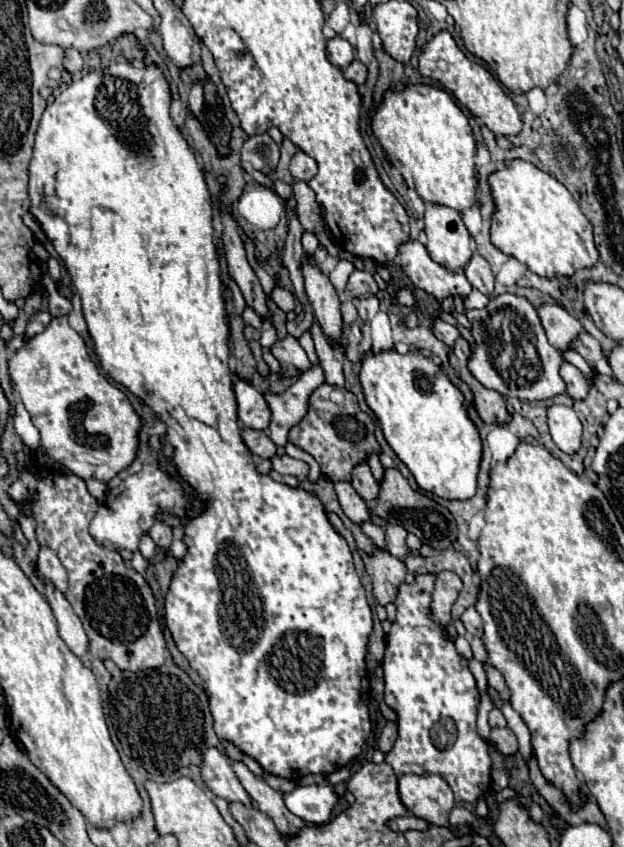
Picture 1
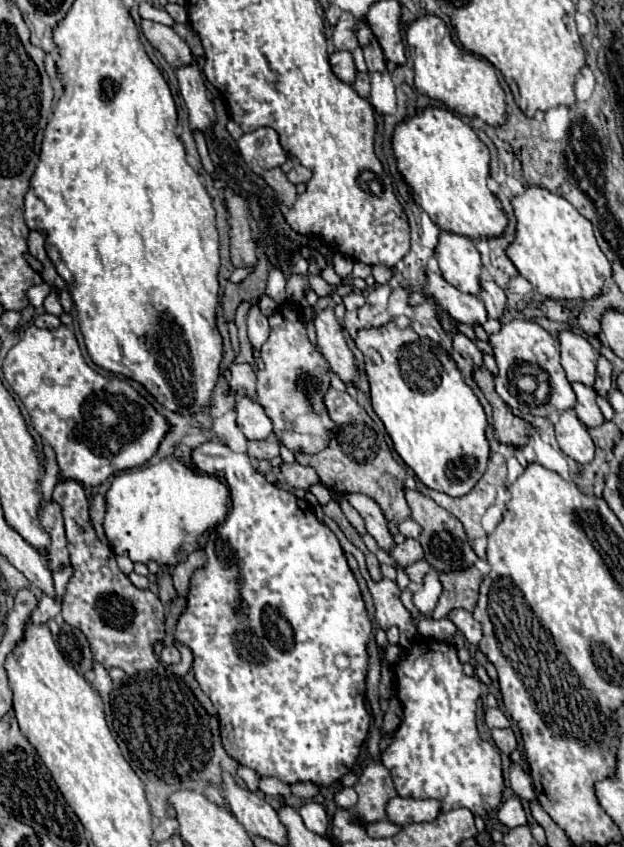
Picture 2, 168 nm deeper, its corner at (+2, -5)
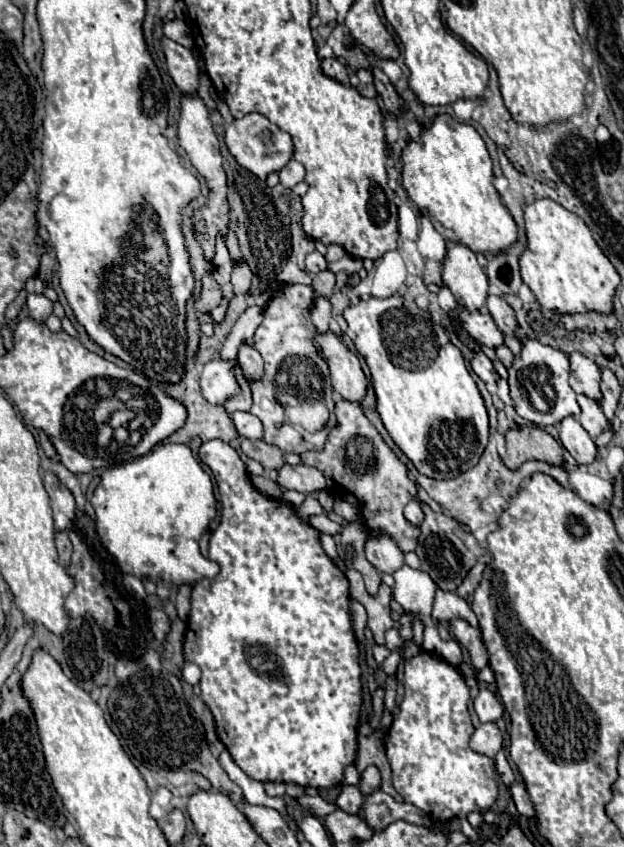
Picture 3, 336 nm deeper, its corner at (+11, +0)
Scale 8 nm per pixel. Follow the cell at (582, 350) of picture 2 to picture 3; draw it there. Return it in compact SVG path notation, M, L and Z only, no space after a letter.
M571 353L569 361L571 361L569 383L571 383L573 391L579 395L587 395L593 401L599 401L601 399L601 389L599 389L601 371L599 371L599 367L581 353Z

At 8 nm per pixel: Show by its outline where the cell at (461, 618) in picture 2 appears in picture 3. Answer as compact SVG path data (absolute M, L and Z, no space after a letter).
M437 589L435 599L433 599L433 619L439 623L449 623L451 619L467 619L473 627L479 627L475 613L471 611L471 607L467 605L467 601L463 601L459 595L449 593L449 591L441 591Z

